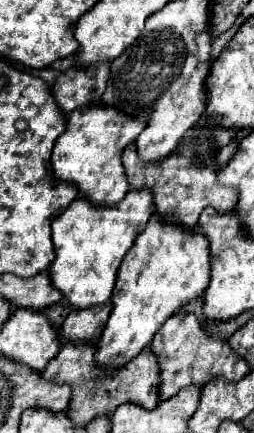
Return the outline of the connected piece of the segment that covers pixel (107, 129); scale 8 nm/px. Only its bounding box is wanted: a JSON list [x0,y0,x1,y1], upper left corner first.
[52,105,146,205]

